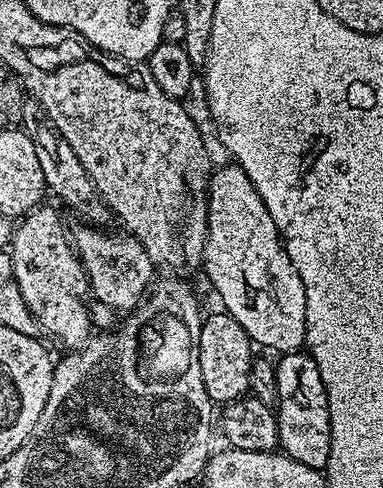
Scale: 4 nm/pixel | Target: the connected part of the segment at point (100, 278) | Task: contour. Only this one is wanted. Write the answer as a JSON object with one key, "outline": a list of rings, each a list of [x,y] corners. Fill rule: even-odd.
{"outline":[[[80,223],[76,230],[71,230],[70,240],[88,276],[91,296],[96,296],[106,308],[117,309],[120,315],[124,315],[135,309],[151,290],[154,284],[154,266],[137,237],[107,237],[104,232],[103,228]]]}

